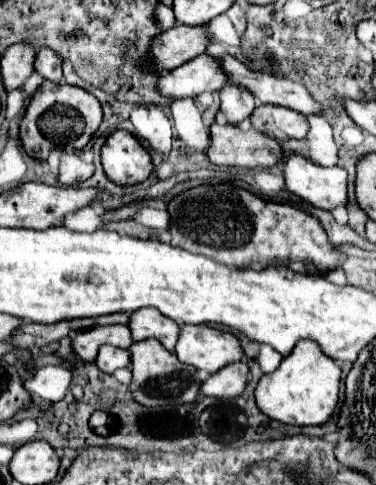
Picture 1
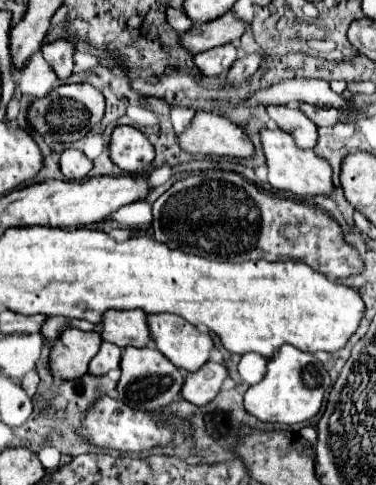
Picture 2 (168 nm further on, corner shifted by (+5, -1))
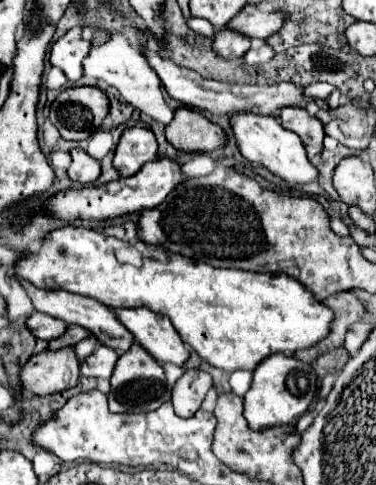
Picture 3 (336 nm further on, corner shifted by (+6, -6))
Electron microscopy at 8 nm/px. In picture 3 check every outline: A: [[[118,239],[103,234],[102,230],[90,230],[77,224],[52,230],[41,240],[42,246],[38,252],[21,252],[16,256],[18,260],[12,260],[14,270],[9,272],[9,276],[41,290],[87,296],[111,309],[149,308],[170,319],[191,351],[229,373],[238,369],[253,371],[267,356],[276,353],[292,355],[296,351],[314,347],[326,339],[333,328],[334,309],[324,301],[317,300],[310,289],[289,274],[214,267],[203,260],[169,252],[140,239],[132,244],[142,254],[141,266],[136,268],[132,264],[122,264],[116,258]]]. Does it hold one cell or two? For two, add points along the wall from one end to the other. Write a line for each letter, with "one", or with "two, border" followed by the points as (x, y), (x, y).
A: one

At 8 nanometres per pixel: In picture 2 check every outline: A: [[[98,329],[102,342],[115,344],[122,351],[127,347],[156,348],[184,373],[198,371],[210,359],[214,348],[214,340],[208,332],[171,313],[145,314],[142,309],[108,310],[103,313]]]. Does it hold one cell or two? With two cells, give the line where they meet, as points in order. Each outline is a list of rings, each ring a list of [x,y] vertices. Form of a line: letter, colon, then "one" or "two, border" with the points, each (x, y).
A: two, border (146, 314), (146, 327), (155, 347)

